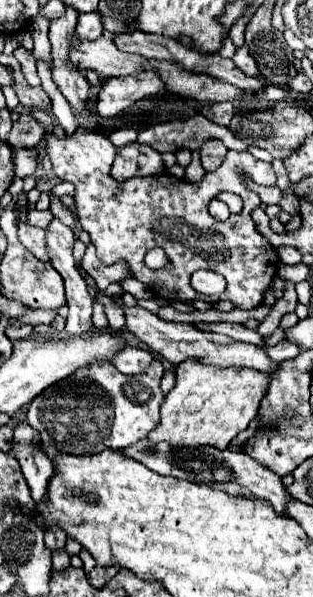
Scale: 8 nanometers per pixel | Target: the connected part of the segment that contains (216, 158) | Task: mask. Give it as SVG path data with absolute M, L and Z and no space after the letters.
M217 139L205 141L205 145L201 147L203 169L205 171L215 171L225 161L225 155L227 155L227 147L221 141L217 141Z

